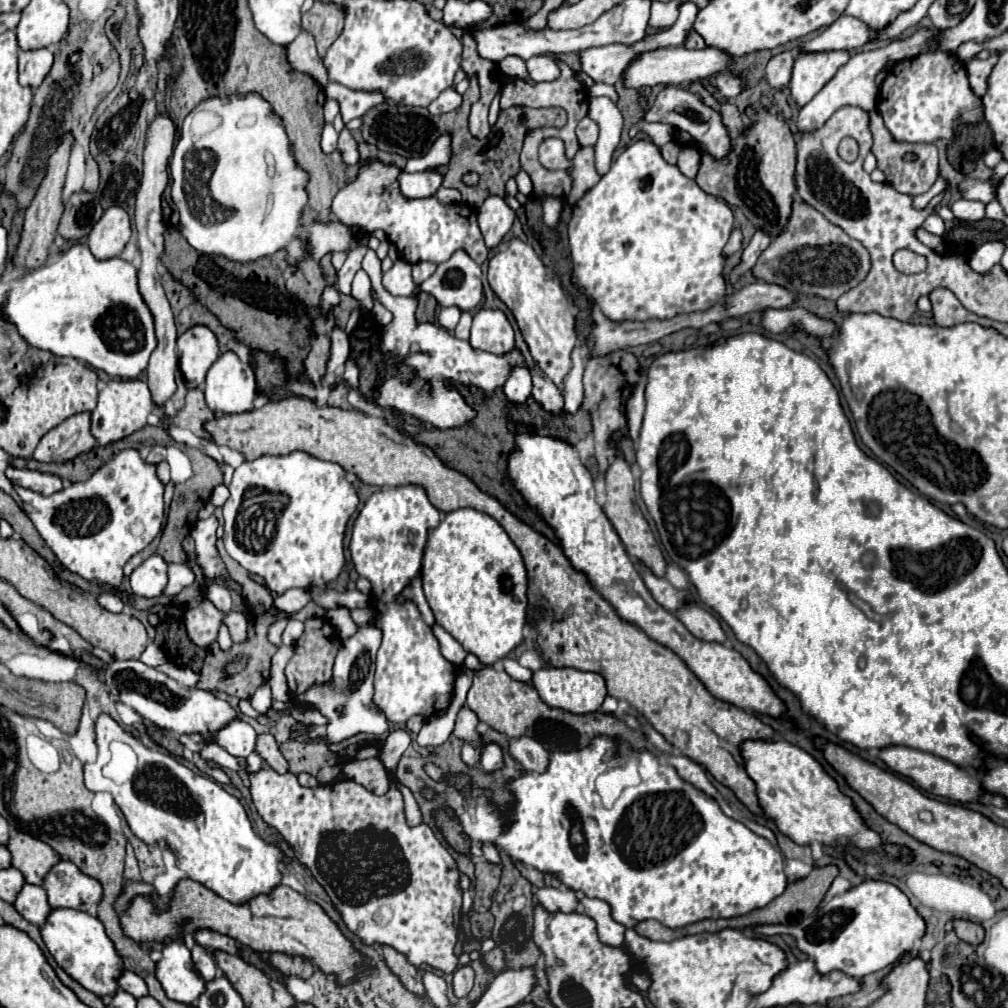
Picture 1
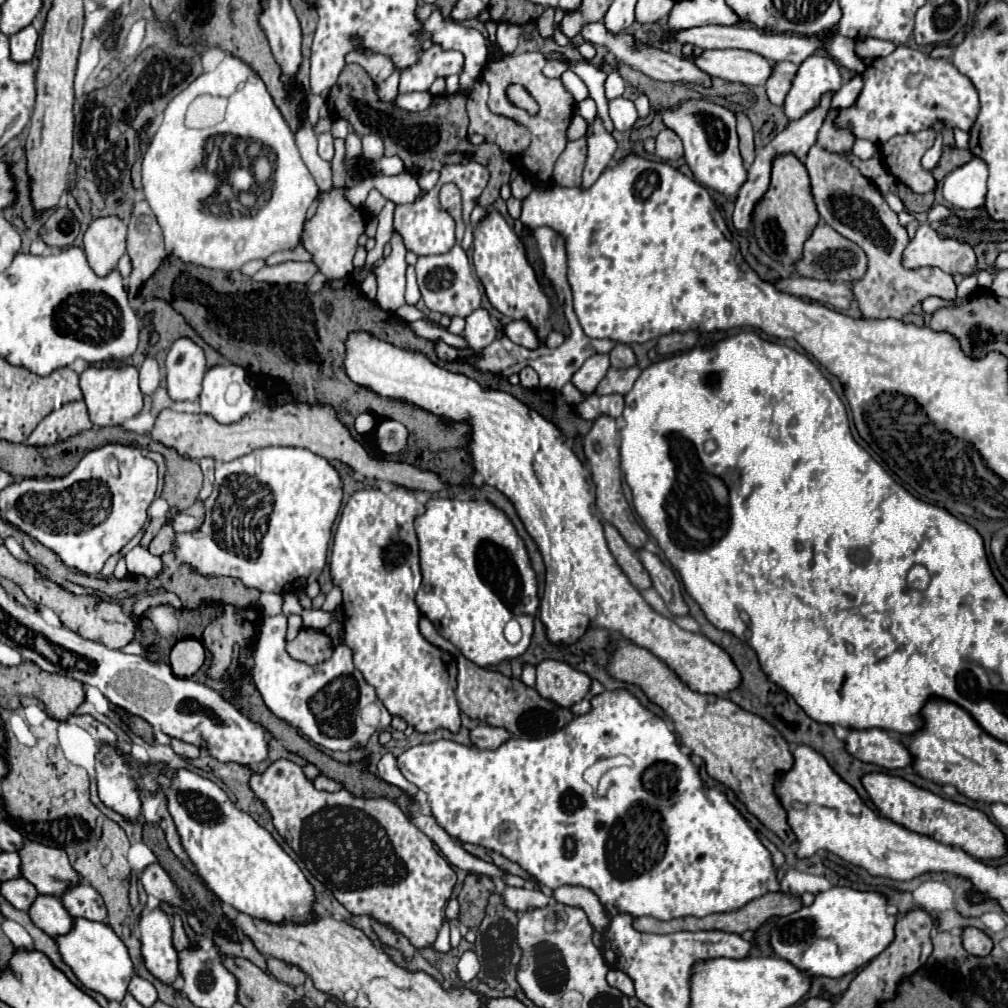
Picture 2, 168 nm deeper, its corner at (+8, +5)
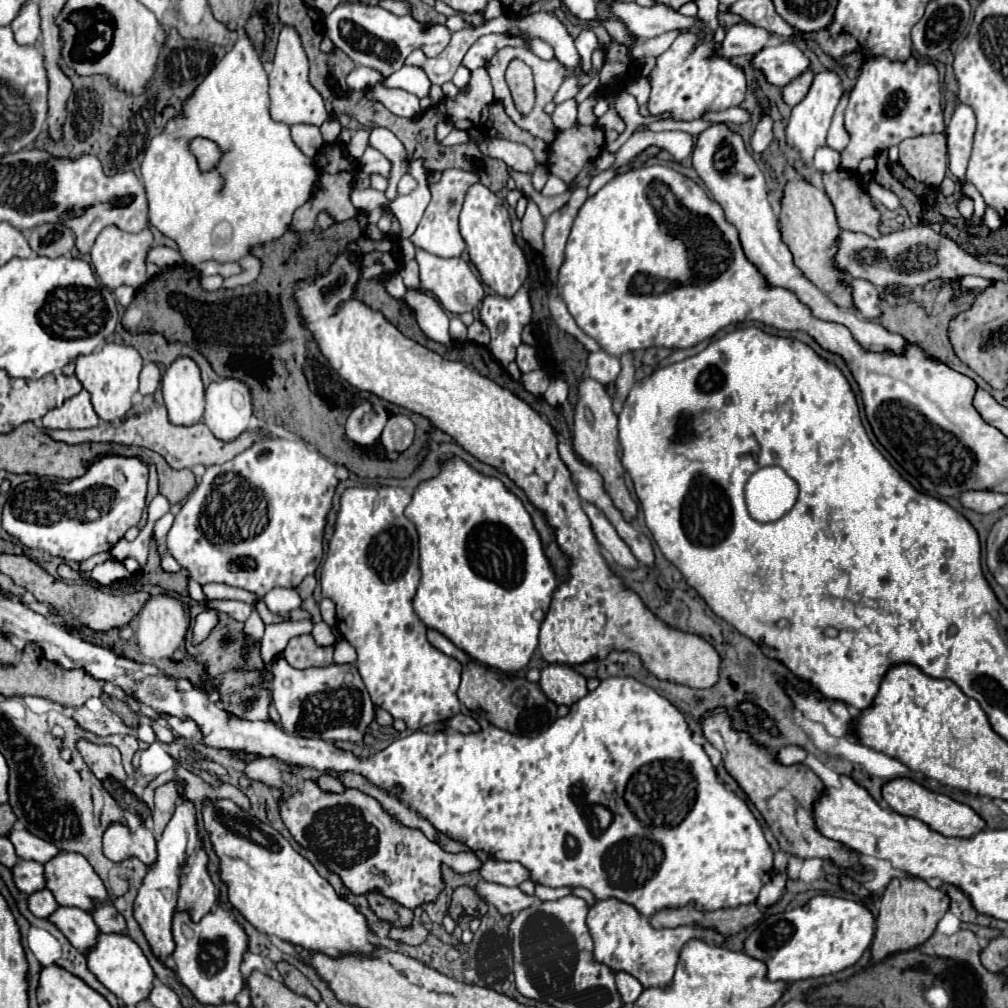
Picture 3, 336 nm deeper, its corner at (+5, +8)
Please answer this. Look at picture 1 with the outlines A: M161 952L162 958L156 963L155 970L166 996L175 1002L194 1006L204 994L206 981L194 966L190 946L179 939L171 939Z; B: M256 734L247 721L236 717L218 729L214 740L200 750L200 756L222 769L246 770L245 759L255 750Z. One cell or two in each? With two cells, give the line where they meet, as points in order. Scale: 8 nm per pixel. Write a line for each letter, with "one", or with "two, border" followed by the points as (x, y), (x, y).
A: one
B: two, border (213, 741), (230, 754), (244, 759)

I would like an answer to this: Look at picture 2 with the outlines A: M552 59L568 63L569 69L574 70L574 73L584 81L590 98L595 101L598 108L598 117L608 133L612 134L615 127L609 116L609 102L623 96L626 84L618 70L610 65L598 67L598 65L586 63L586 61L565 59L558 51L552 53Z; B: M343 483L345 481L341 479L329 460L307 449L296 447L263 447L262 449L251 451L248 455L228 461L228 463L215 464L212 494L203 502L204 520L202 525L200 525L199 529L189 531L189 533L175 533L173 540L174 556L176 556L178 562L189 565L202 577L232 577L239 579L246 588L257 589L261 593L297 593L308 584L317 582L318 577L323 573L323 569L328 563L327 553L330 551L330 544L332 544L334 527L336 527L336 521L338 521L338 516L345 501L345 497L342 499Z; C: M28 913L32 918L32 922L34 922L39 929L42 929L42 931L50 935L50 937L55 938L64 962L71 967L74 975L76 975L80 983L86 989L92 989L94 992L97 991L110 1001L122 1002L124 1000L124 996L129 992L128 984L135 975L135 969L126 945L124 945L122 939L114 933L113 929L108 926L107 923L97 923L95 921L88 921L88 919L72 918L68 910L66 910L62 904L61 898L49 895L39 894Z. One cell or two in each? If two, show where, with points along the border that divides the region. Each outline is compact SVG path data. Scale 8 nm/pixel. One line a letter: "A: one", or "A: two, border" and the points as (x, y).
A: two, border (604, 67), (604, 72), (607, 75), (604, 82), (604, 95), (609, 101)
B: one
C: two, border (74, 918), (71, 929), (55, 938)

